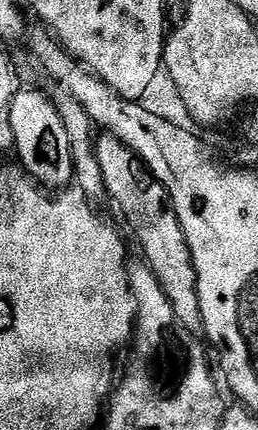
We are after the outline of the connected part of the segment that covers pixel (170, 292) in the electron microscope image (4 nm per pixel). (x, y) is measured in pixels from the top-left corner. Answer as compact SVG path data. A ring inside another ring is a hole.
M102 133L97 136L95 153L102 170L102 181L107 198L116 199L128 227L134 238L140 242L143 262L158 277L162 293L174 309L177 324L185 332L196 333L203 328L202 305L198 301L198 277L186 241L186 233L172 208L172 198L166 189L149 173L139 158L128 146L122 144L113 135Z

